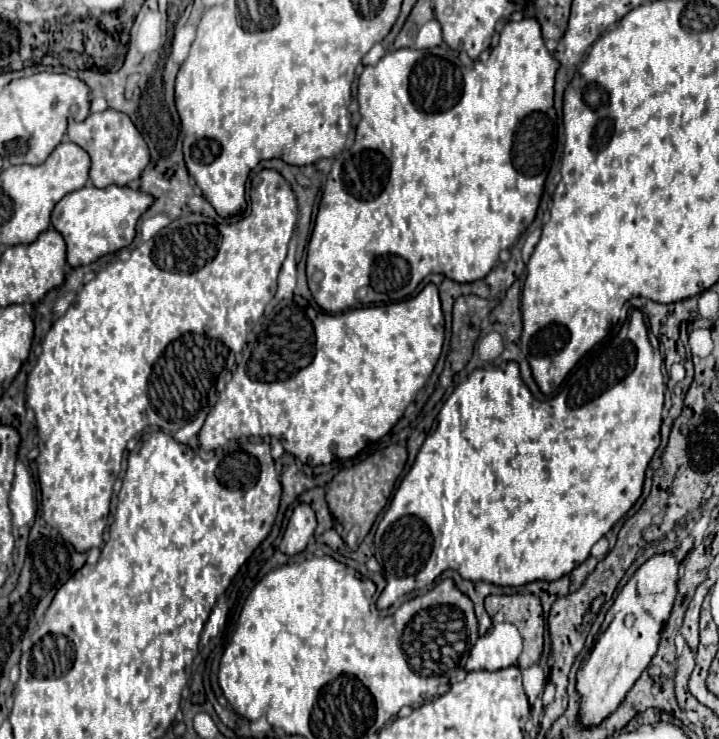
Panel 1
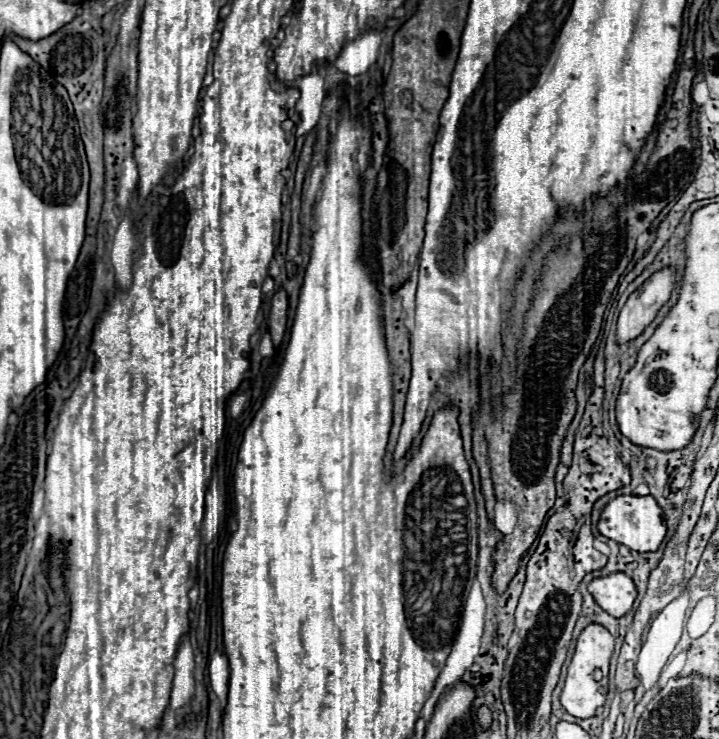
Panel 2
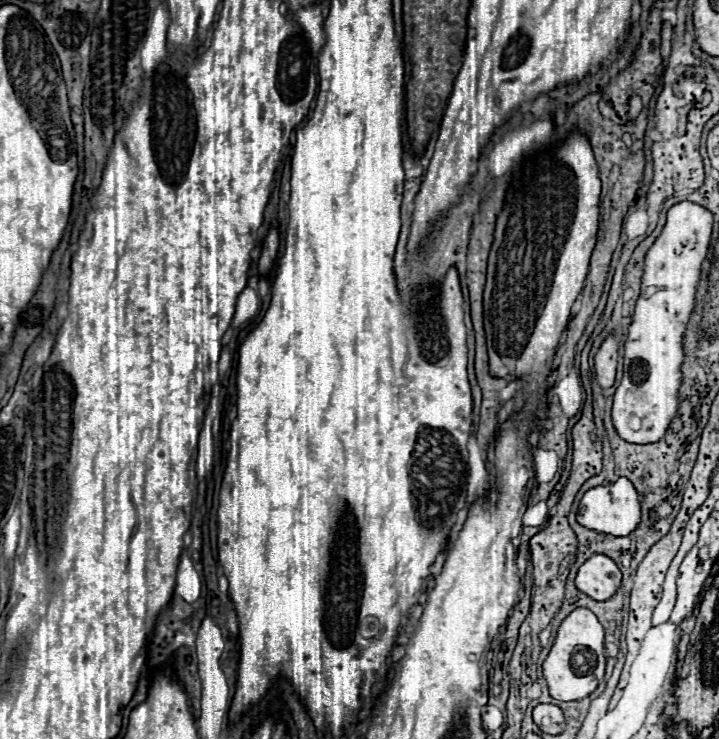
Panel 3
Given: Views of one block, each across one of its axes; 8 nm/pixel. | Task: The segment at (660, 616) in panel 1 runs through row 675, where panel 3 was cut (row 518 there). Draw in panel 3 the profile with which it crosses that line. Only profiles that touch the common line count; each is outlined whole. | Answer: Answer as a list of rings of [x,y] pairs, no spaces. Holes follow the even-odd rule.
[[[620,478],[610,486],[596,486],[588,490],[580,502],[580,512],[578,512],[578,522],[584,528],[596,530],[600,534],[612,534],[612,536],[628,536],[634,532],[640,524],[640,500],[638,492],[632,486],[628,478]]]

